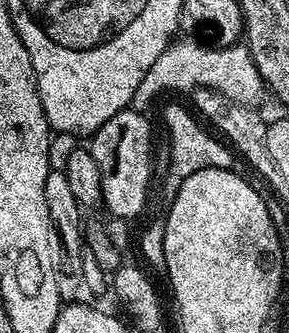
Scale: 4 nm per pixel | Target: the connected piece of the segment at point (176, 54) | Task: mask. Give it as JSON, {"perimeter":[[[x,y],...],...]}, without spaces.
{"perimeter":[[[176,40],[167,46],[154,64],[150,64],[146,76],[142,76],[142,84],[138,84],[134,92],[130,106],[133,110],[148,112],[152,101],[159,96],[160,90],[192,92],[197,87],[216,90],[234,101],[249,104],[255,103],[255,98],[266,90],[264,80],[260,77],[247,45],[203,46],[200,42]]]}

